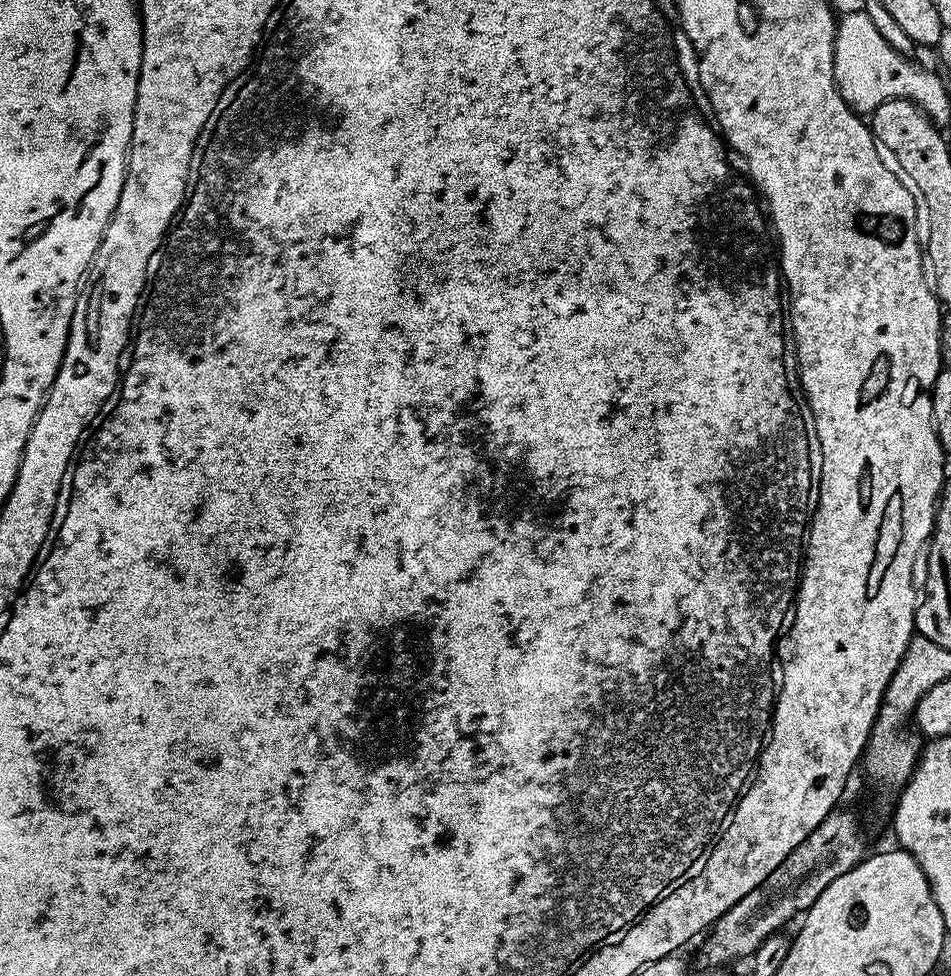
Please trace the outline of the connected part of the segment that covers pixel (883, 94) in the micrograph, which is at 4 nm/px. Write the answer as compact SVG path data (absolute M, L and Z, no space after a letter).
M865 11L848 12L839 17L834 52L836 87L855 112L871 114L882 102L902 100L902 92L916 88L914 80L918 80L924 70L910 61L882 38Z

